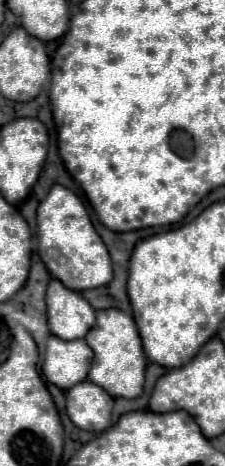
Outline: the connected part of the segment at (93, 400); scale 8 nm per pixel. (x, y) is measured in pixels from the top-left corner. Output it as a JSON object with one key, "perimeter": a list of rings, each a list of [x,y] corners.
{"perimeter":[[[85,380],[67,390],[67,414],[71,422],[89,432],[105,432],[111,424],[113,398],[93,382]]]}

